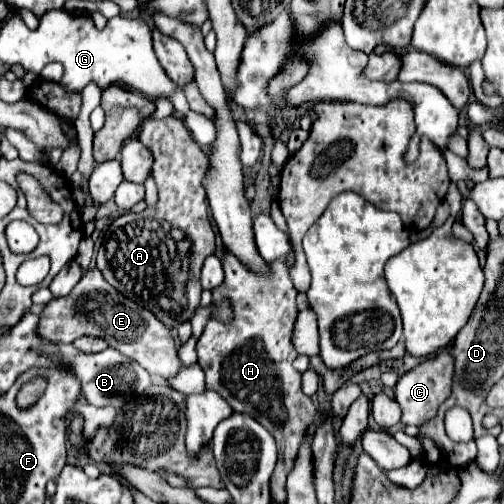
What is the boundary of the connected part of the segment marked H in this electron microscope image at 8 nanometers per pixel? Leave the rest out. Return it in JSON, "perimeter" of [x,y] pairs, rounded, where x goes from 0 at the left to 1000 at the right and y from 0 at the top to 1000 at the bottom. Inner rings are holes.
{"perimeter":[[[448,502],[448,514],[440,526],[444,526],[448,550],[444,550],[444,562],[421,577],[421,593],[429,597],[429,593],[452,589],[464,605],[464,637],[452,645],[417,637],[409,645],[401,669],[393,673],[393,685],[389,685],[393,724],[401,728],[401,736],[409,744],[409,772],[437,780],[468,819],[488,819],[488,823],[500,823],[504,831],[512,831],[512,839],[520,839],[548,871],[552,919],[548,919],[548,931],[544,931],[544,942],[536,954],[536,970],[540,970],[540,986],[552,998],[563,998],[567,994],[567,942],[583,927],[583,911],[587,911],[591,887],[603,871],[603,859],[627,835],[627,808],[623,808],[619,792],[599,780],[599,768],[595,768],[599,744],[579,728],[579,716],[591,704],[579,685],[579,649],[583,649],[583,637],[591,625],[591,609],[587,609],[591,577],[583,573],[579,554],[571,546],[565,510],[536,522],[540,538],[532,546],[496,542],[460,502]]]}

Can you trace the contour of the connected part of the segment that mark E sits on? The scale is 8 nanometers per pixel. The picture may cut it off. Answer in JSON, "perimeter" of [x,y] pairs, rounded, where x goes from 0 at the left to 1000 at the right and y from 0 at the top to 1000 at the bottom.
{"perimeter":[[[175,534],[139,585],[107,589],[87,605],[75,637],[75,665],[99,681],[147,681],[167,665],[210,673],[222,692],[238,696],[254,712],[270,712],[270,720],[282,724],[298,744],[325,752],[345,748],[361,728],[333,649],[317,641],[294,613],[238,589],[238,581],[210,562],[194,534]]]}

